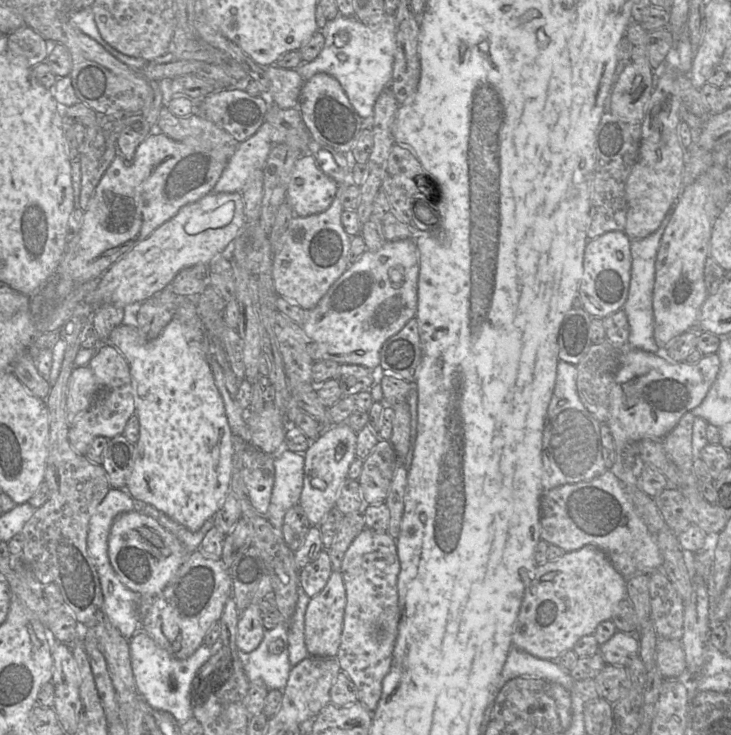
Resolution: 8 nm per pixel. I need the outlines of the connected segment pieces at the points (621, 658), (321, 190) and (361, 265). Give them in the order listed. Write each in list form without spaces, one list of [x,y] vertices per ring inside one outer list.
[[[617,630],[605,643],[599,646],[599,653],[607,664],[625,666],[639,655],[640,641],[637,633],[628,634]]]
[[[310,154],[295,163],[286,192],[286,203],[294,214],[306,217],[326,211],[333,202],[338,184],[324,174]]]
[[[401,239],[387,241],[379,250],[366,250],[361,257],[332,284],[326,294],[320,299],[318,304],[307,311],[307,319],[302,326],[306,335],[309,337],[308,352],[314,361],[333,360],[341,364],[357,364],[371,370],[380,370],[380,350],[383,344],[392,336],[400,332],[409,320],[416,317],[418,305],[418,276],[419,276],[419,257],[414,239]]]

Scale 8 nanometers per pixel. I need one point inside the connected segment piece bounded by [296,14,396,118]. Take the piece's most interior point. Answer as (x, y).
(360, 57)

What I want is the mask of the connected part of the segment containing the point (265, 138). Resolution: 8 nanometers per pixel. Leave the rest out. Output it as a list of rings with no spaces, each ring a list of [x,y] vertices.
[[[264,121],[253,136],[240,143],[234,155],[229,159],[212,192],[241,192],[252,173],[264,169],[273,147],[270,134],[271,126]]]

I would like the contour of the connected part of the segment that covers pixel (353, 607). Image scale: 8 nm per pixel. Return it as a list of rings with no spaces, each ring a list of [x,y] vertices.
[[[365,528],[345,552],[340,573],[346,590],[341,643],[336,660],[357,688],[357,699],[371,713],[382,695],[382,682],[389,673],[398,635],[400,609],[397,579],[400,562],[396,539],[388,532]]]

